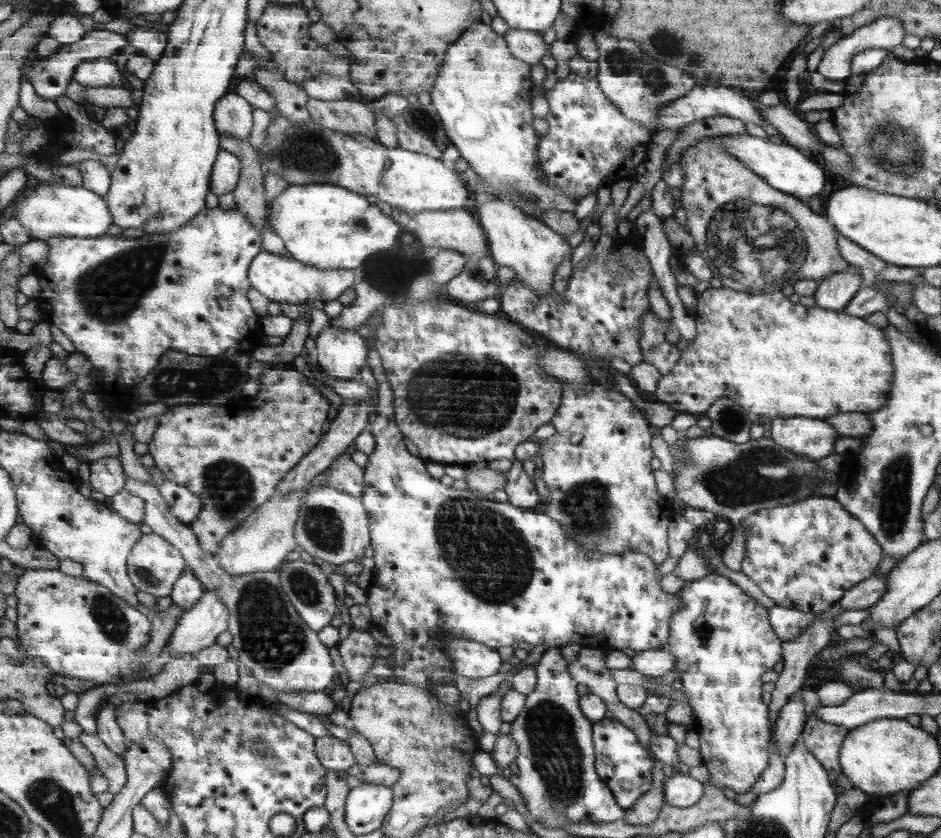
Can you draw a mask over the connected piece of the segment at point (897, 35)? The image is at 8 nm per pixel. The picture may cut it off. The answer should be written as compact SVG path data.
M878 18L865 27L842 35L835 44L825 49L814 72L823 76L825 80L845 82L850 76L850 64L855 54L867 49L883 49L890 52L894 46L901 45L903 36L903 27L896 18Z

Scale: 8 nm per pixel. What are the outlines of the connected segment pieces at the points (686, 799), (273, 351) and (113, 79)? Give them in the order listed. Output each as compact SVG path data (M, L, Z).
M676 769L668 779L665 779L662 789L665 803L674 808L692 806L698 802L702 794L703 784Z
M303 313L295 320L291 334L285 338L285 342L281 346L273 347L263 344L252 352L252 358L275 366L292 363L299 354L305 352L307 338L309 338L309 326L307 326Z
M109 58L85 60L75 67L74 80L83 87L124 88L119 68Z

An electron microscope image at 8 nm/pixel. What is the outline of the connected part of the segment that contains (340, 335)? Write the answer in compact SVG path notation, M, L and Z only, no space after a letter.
M329 323L315 340L316 360L323 367L324 373L341 380L357 380L366 375L368 346L366 340L357 331L337 329Z

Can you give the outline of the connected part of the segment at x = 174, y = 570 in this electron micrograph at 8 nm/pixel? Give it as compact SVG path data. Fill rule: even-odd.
M144 534L142 540L133 548L128 561L128 572L134 586L141 592L151 594L153 597L171 597L175 583L181 574L188 568L183 554L159 534Z

